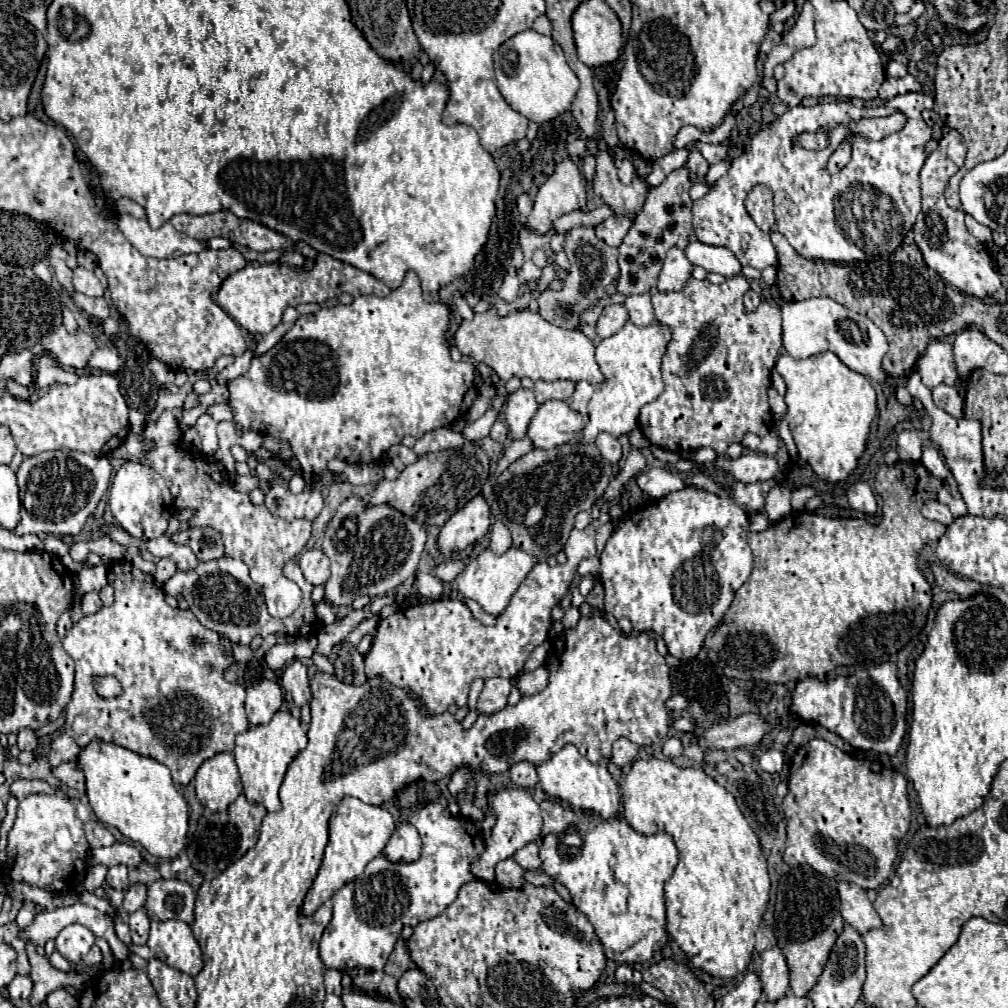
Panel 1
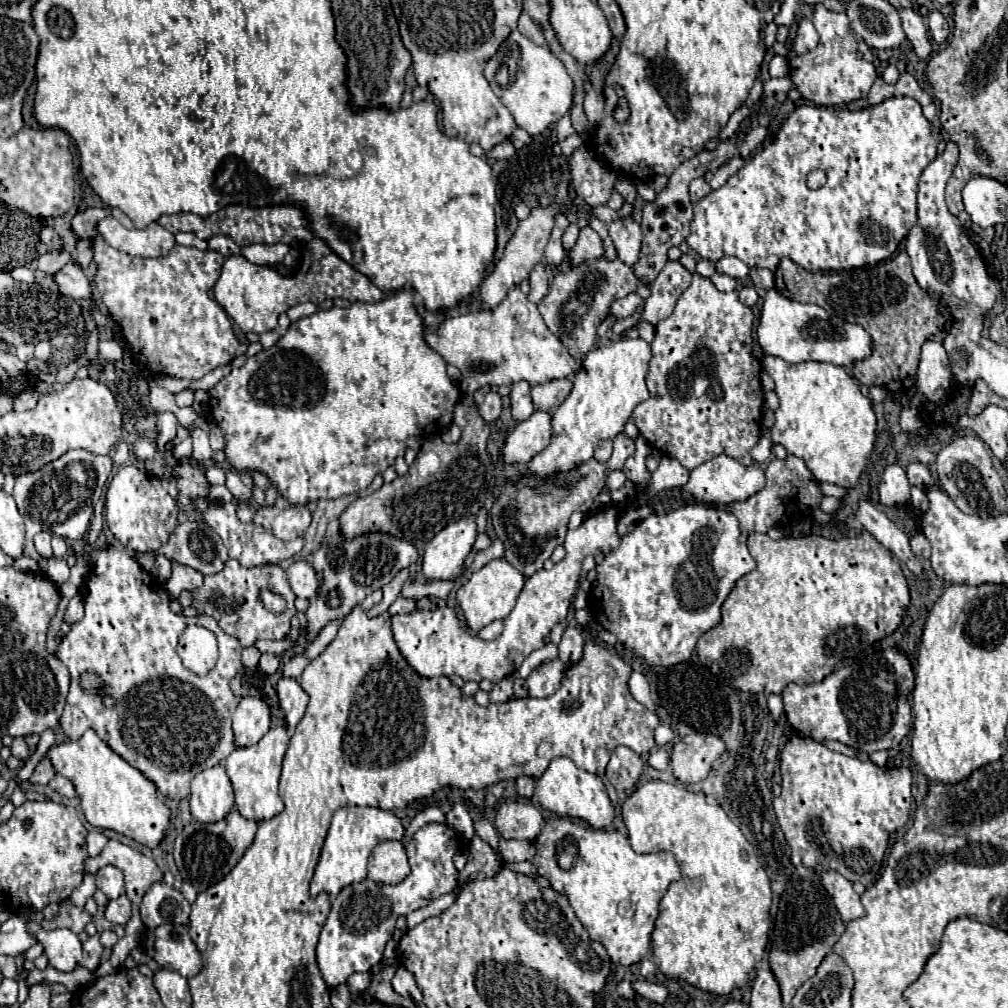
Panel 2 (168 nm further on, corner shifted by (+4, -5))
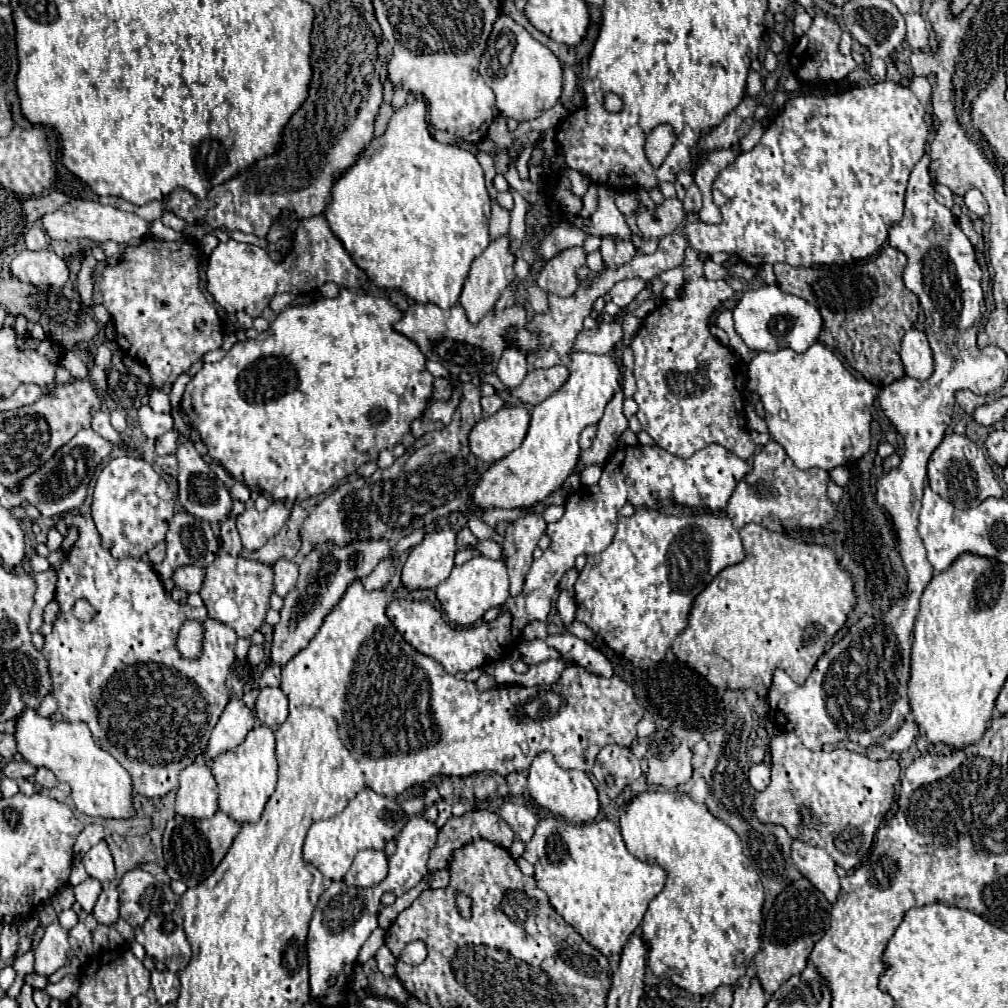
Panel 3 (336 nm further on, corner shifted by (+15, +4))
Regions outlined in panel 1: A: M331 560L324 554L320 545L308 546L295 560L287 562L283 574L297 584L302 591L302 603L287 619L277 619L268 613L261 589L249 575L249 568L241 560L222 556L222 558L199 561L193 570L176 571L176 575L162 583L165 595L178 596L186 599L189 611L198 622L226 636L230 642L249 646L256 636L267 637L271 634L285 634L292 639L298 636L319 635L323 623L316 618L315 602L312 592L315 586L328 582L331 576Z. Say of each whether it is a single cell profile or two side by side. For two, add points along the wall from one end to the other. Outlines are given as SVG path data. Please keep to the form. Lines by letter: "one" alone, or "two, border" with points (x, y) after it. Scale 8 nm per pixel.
A: two, border (296, 560), (303, 573), (303, 577), (314, 586)

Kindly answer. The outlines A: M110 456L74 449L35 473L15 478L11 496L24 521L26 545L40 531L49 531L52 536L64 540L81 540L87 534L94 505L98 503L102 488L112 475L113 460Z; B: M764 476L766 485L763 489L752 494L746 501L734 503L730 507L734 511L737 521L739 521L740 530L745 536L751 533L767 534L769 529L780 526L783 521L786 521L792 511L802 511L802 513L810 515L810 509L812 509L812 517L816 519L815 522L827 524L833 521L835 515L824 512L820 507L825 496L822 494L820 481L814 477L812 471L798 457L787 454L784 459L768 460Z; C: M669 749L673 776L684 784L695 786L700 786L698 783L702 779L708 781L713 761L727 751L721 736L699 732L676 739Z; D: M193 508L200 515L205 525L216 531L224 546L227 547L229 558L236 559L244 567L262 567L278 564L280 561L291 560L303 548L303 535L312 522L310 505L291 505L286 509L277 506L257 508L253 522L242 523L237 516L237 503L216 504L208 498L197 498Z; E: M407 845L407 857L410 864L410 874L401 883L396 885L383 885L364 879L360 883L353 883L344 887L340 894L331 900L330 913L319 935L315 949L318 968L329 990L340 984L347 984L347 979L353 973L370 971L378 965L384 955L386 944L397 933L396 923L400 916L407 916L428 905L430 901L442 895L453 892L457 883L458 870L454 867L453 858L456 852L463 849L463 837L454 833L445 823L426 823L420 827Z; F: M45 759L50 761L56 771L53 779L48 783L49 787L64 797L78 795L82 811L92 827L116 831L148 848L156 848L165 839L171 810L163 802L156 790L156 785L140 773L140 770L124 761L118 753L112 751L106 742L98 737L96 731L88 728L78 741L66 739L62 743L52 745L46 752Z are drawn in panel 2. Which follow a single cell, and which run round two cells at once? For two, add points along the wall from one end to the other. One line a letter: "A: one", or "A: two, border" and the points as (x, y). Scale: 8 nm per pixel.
A: one
B: one
C: one
D: two, border (252, 522), (270, 531), (282, 540), (292, 540), (298, 536), (302, 537)
E: one
F: two, border (56, 774), (62, 774), (73, 785), (76, 794)

